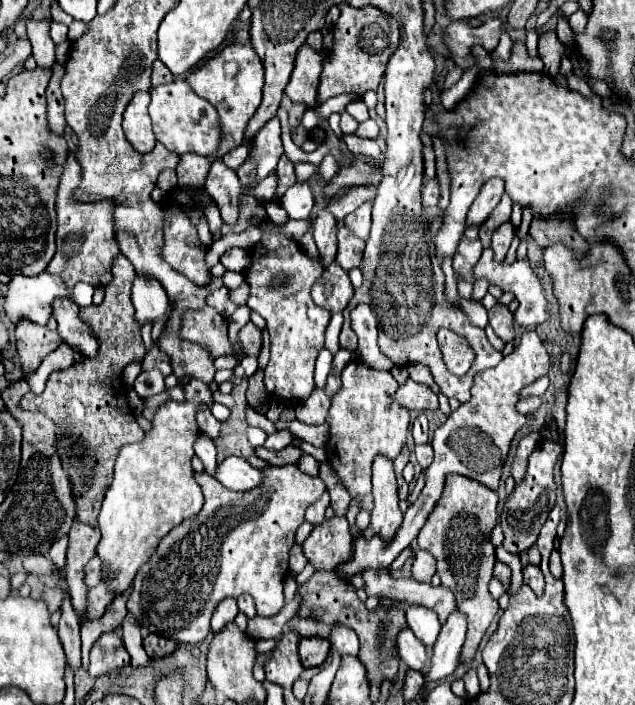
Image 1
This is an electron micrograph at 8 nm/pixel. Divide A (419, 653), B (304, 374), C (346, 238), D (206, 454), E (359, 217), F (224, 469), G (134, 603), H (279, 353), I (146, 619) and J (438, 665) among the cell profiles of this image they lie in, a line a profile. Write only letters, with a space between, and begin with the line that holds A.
A
B H
C
D
E
F
G I
J

